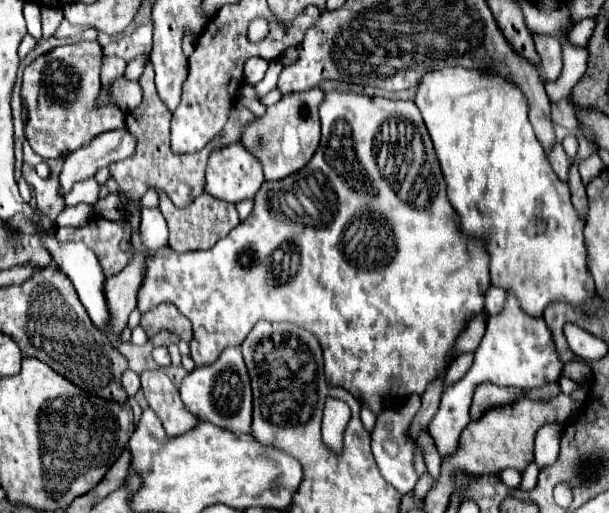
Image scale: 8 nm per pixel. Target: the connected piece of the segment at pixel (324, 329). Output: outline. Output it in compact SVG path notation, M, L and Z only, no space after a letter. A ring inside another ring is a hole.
M341 90L326 93L319 106L321 144L311 162L301 172L291 174L285 180L265 182L255 194L255 208L251 216L213 248L175 254L167 246L155 258L149 258L141 244L139 230L133 232L133 246L141 250L147 260L147 276L139 292L137 308L147 312L161 302L175 304L193 324L193 340L189 346L197 366L215 362L229 346L239 346L259 320L285 320L303 326L317 336L323 348L325 376L329 384L349 390L355 398L367 402L377 414L383 410L385 396L391 396L401 404L405 396L423 394L427 384L445 368L445 360L453 350L451 346L455 344L459 332L475 314L485 310L485 290L490 286L490 258L484 243L478 238L465 236L459 230L457 214L447 200L445 182L439 180L425 210L411 206L425 206L425 200L423 204L419 204L419 200L401 200L393 192L389 182L379 172L373 154L375 134L385 122L385 98L367 98L369 96L355 96L355 92ZM295 182L303 184L305 192L311 192L311 200L321 212L319 224L307 226L285 222L271 214L271 194L291 190ZM285 242L299 246L301 264L297 274L283 284L273 278L271 254Z

